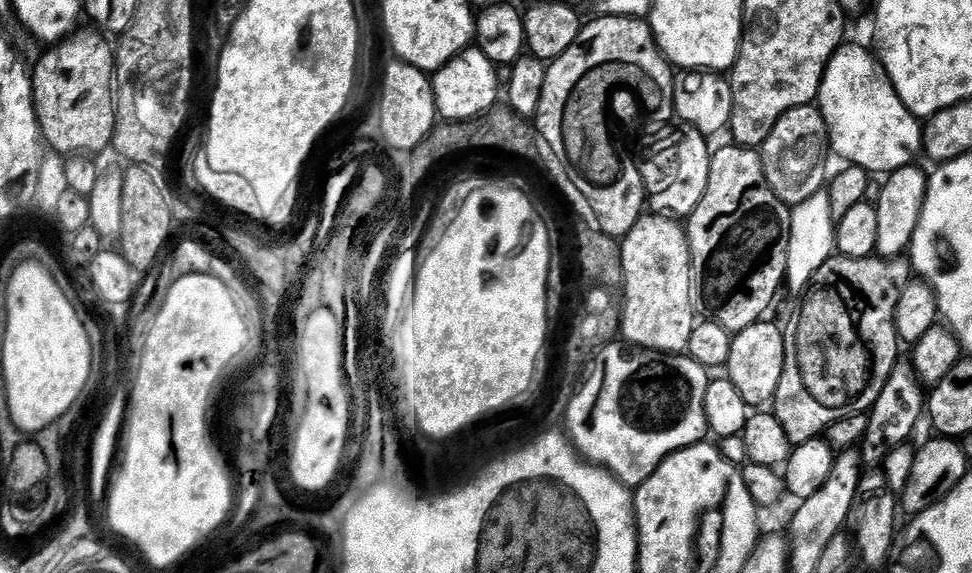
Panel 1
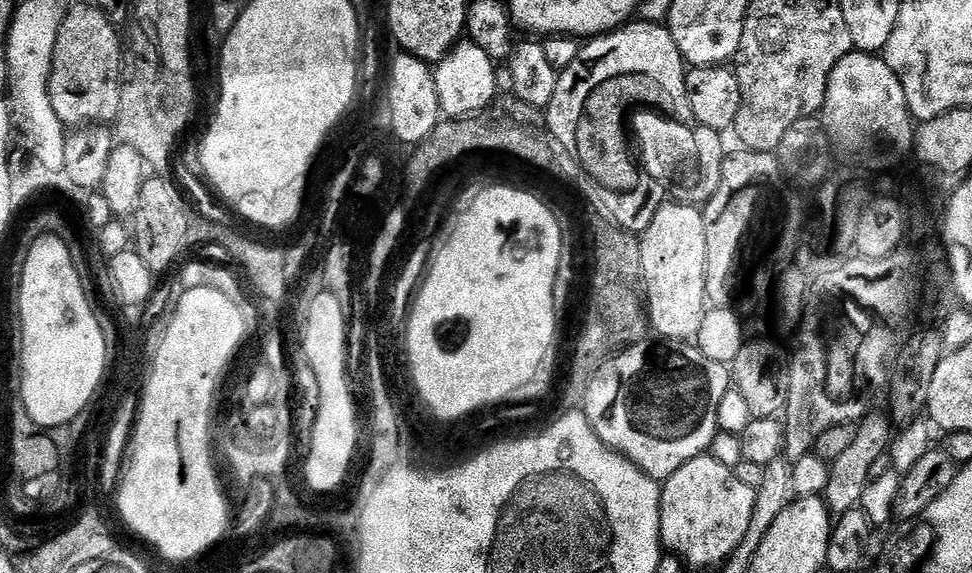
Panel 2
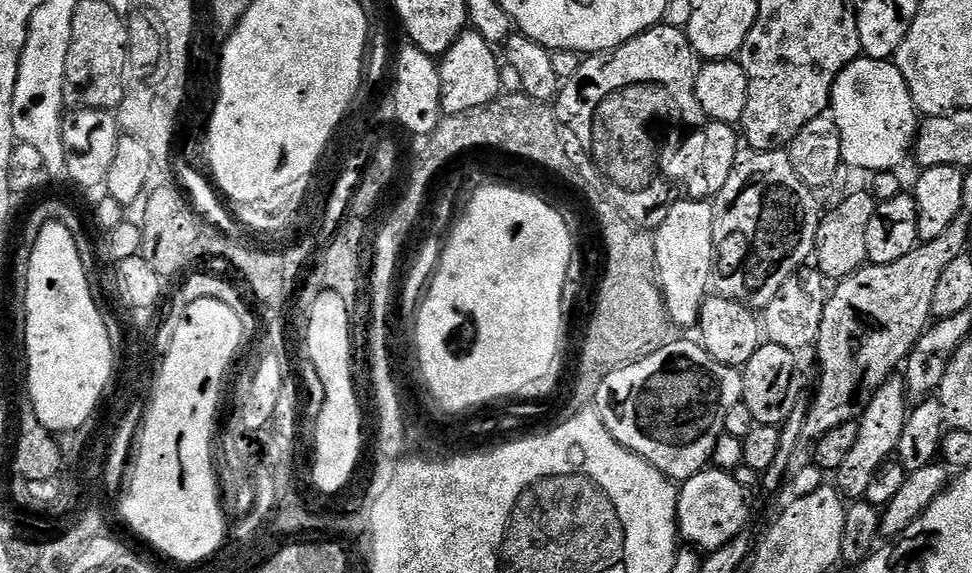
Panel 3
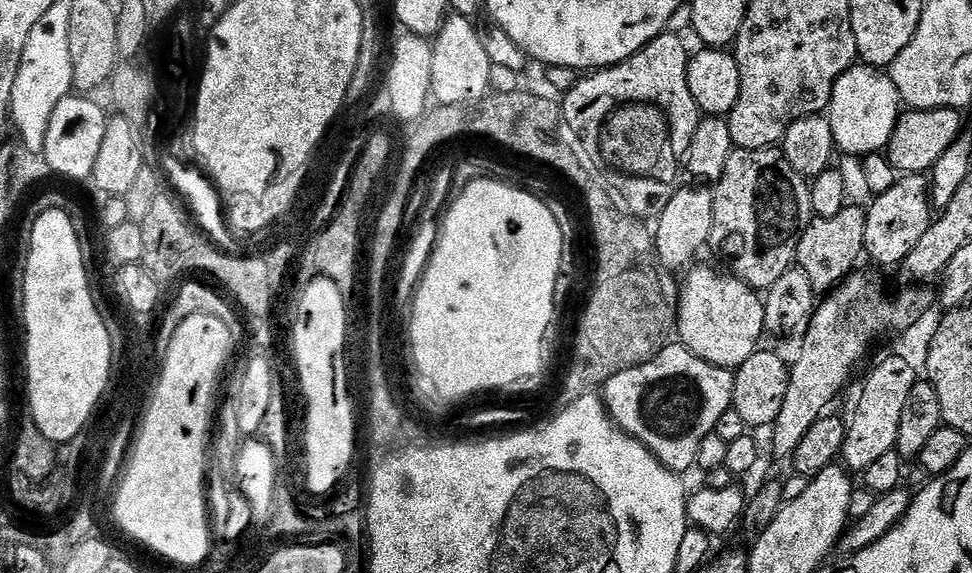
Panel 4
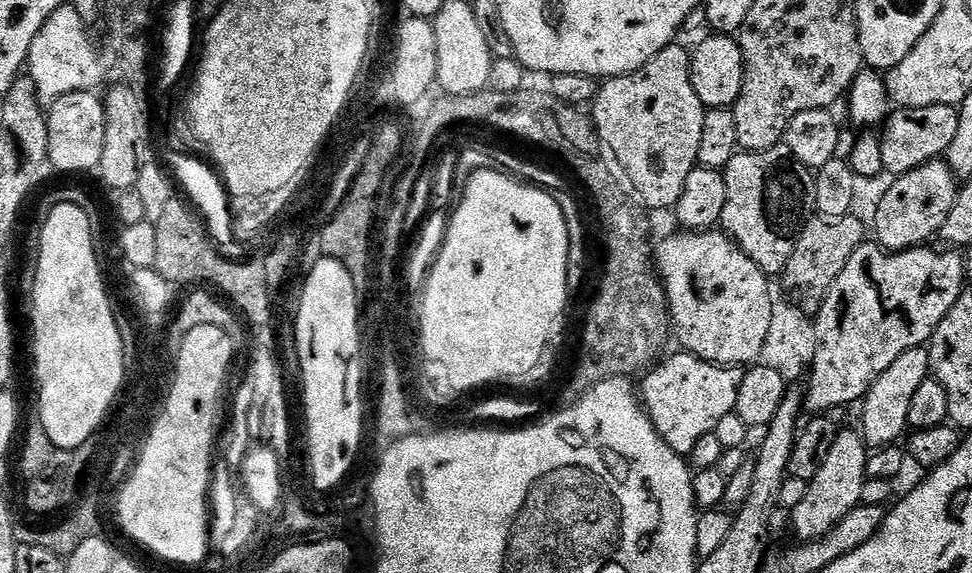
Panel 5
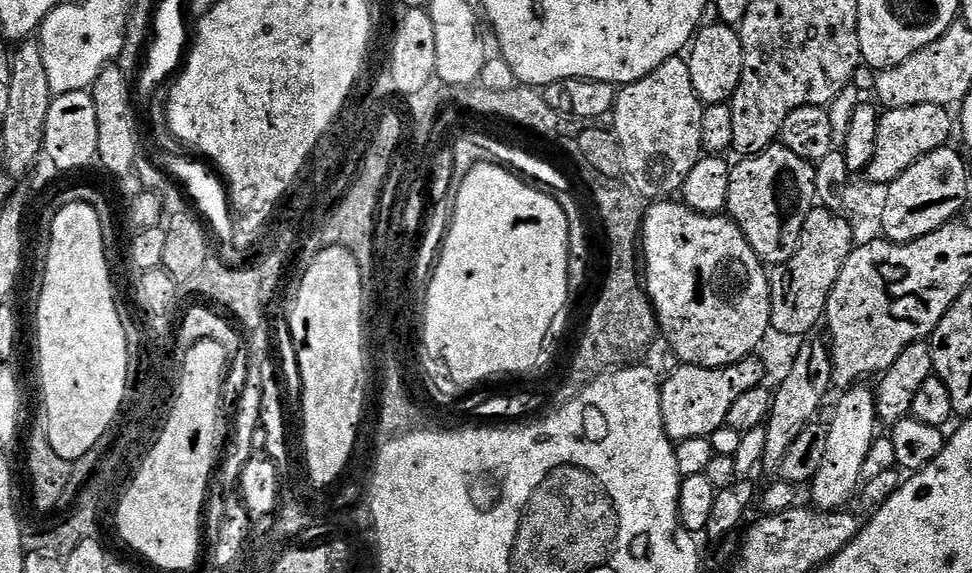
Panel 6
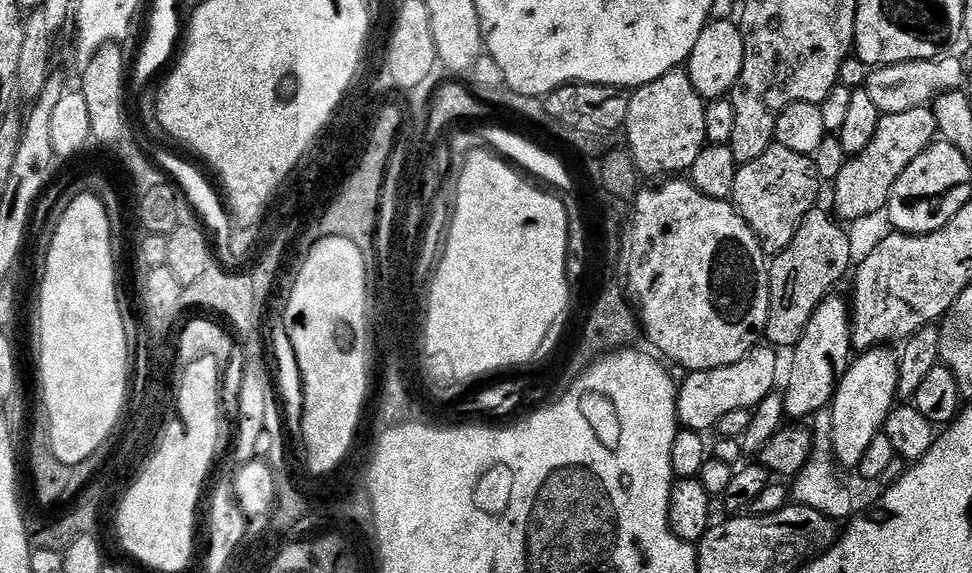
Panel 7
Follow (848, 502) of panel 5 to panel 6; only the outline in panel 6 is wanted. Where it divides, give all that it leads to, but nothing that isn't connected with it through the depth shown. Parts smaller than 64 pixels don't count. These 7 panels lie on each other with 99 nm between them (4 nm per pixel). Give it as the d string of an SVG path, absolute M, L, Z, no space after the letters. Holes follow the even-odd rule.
M853 386L843 393L840 405L836 408L836 417L830 423L828 445L826 446L826 458L824 464L818 470L818 474L810 481L812 488L811 503L820 510L840 510L856 491L864 480L863 466L866 465L867 455L871 446L878 437L876 424L877 393L864 386Z

